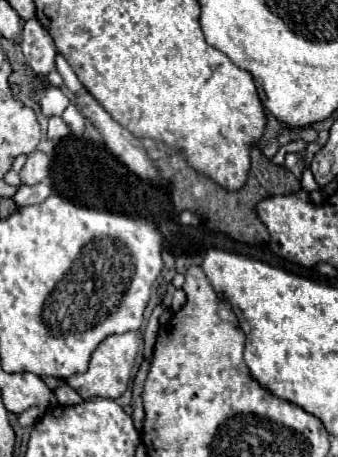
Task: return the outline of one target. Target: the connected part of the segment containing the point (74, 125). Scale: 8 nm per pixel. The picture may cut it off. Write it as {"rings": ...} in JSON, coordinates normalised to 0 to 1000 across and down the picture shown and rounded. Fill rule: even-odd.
{"rings":[[[204,230],[180,256],[186,256],[186,265],[192,265],[192,269],[198,269],[198,274],[228,291],[228,295],[240,295],[240,291],[246,291],[251,265],[246,265],[246,252],[228,243],[228,234],[222,234],[222,230]]]}

